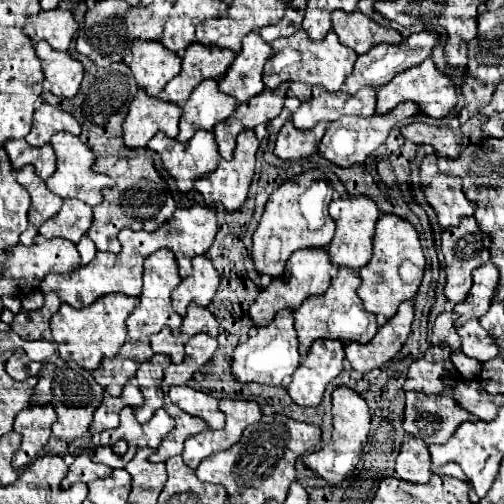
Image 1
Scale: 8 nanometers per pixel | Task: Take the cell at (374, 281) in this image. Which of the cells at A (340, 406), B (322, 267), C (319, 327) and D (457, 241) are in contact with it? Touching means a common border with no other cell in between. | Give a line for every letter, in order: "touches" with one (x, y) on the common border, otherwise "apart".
A: apart
B: apart
C: touches (362, 301)
D: apart

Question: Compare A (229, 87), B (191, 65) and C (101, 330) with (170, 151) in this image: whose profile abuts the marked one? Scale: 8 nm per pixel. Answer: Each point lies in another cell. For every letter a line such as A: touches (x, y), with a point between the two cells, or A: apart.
A: apart
B: apart
C: apart

